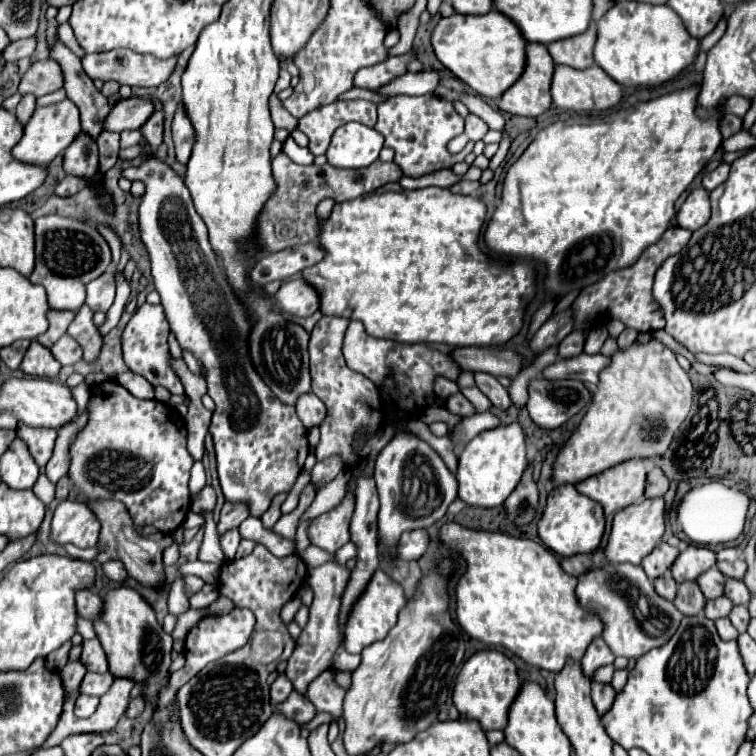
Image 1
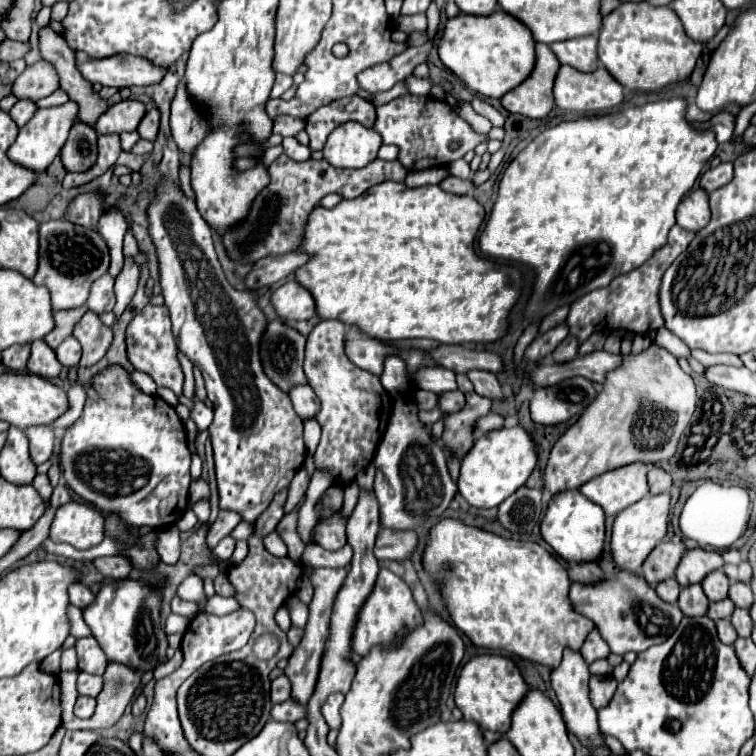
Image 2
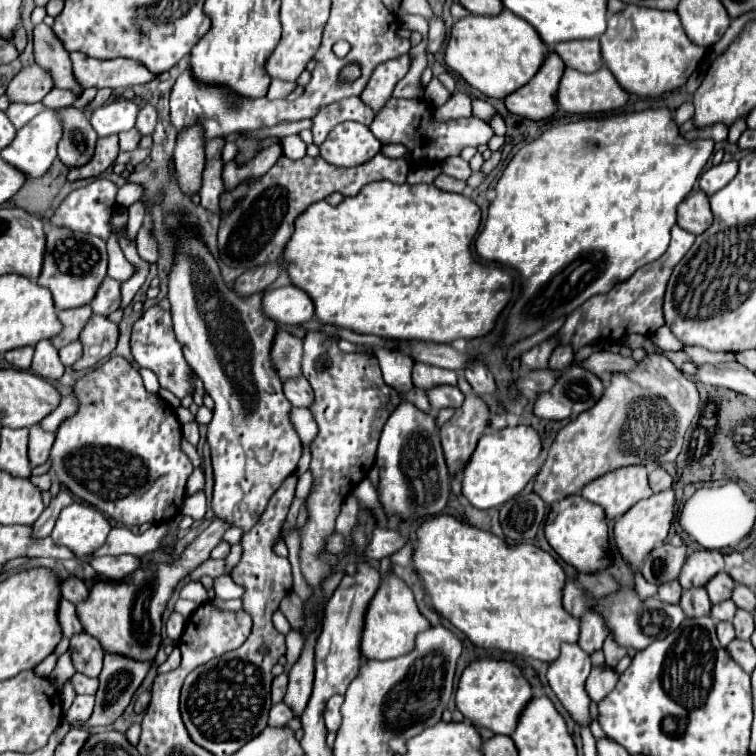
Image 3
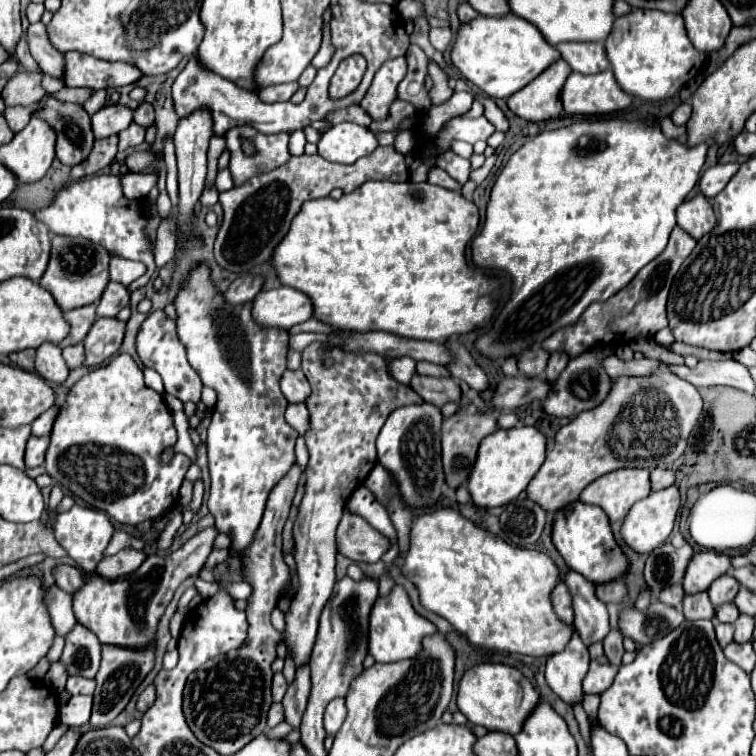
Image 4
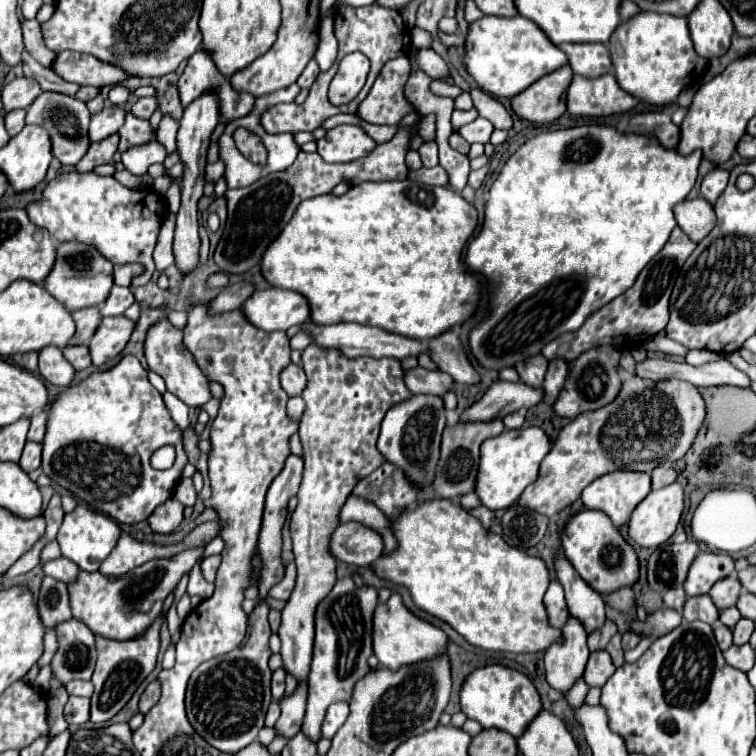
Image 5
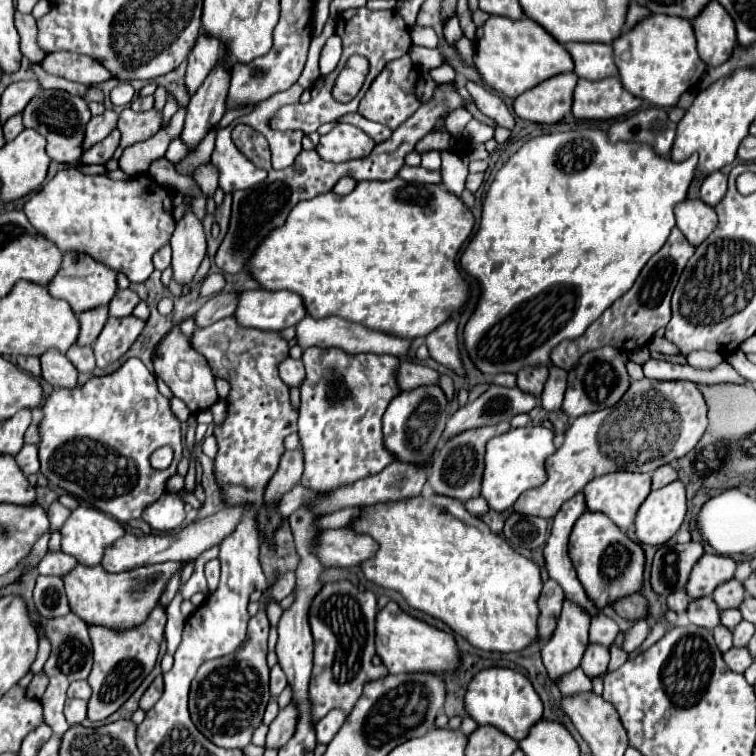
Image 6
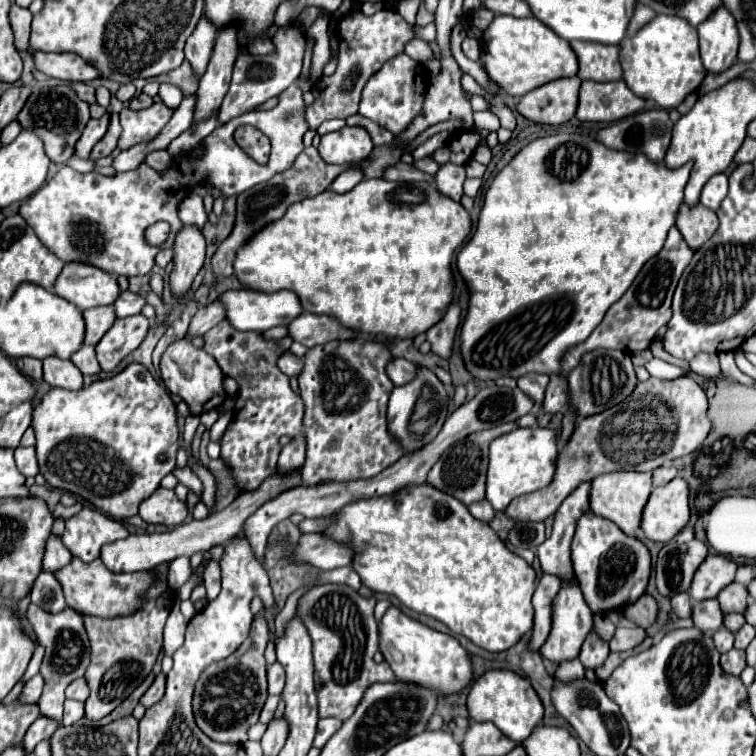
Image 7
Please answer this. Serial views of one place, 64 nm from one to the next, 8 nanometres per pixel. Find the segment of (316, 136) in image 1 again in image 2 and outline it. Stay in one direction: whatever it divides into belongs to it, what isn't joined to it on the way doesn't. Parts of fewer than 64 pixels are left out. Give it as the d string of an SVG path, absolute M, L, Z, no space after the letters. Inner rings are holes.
M348 96L344 100L336 100L332 104L326 104L324 108L318 108L312 116L306 118L306 132L310 136L310 148L322 150L328 134L336 126L348 120L356 120L370 128L376 120L374 104L360 96Z

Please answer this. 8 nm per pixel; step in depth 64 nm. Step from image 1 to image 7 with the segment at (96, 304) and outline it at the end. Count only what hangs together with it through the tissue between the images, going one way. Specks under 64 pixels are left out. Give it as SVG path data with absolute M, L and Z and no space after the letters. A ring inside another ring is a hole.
M130 290L122 292L118 296L118 300L114 302L114 308L116 308L116 316L118 318L128 318L128 316L134 316L134 314L140 314L142 308L144 308L146 300L140 296L140 294L134 294Z

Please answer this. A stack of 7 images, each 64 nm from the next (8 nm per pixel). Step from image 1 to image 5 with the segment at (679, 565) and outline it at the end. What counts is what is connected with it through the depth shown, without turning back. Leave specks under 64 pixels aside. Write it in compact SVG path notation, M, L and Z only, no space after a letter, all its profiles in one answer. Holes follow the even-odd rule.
M700 552L690 566L688 578L684 582L686 596L702 596L708 594L710 588L734 574L734 560L728 554L714 554L714 552Z

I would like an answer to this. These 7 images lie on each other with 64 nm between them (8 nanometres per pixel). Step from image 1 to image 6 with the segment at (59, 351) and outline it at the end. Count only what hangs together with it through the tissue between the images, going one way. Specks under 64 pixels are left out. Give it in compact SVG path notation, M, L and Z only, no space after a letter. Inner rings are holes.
M72 346L66 356L78 368L78 372L94 372L96 368L92 346Z

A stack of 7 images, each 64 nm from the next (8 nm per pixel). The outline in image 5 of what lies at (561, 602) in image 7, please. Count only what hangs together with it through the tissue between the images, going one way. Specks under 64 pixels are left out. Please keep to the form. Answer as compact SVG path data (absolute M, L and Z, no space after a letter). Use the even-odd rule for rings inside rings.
M568 616L560 632L562 642L554 642L546 648L544 666L548 684L560 692L566 692L576 678L582 676L590 650L586 644L588 632L578 618Z

